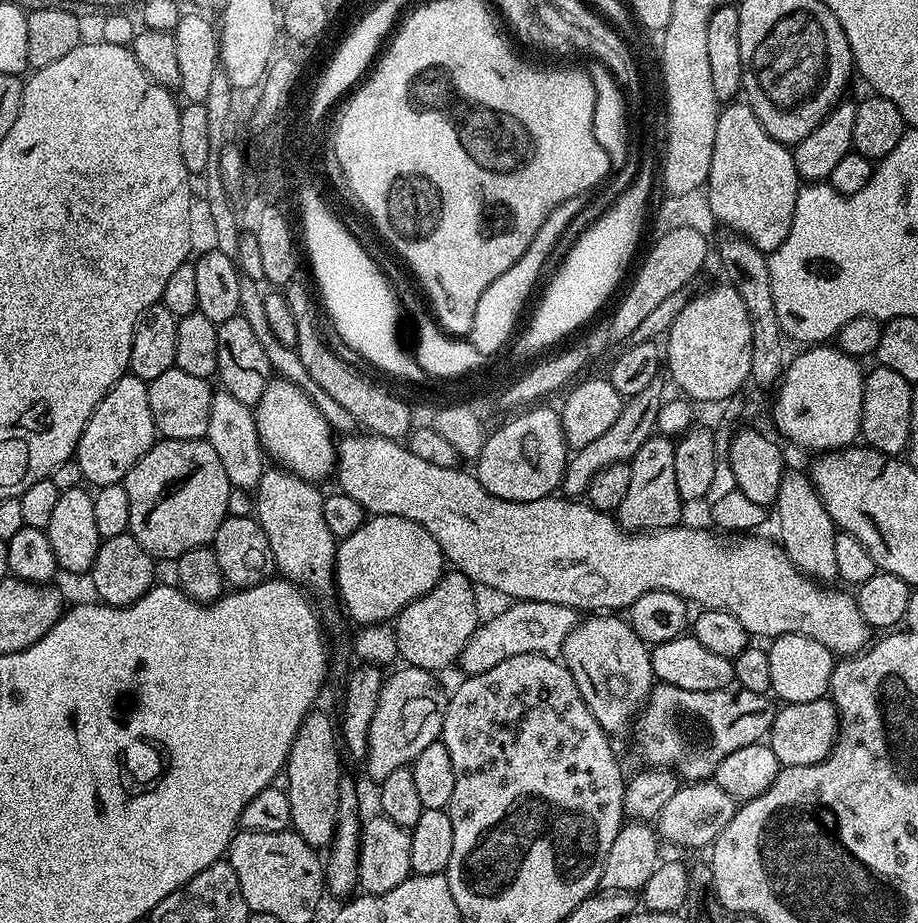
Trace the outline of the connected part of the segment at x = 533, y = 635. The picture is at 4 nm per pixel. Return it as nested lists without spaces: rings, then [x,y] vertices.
[[[517,600],[507,605],[497,616],[483,621],[474,630],[470,642],[462,650],[458,661],[461,673],[477,676],[498,662],[506,662],[506,658],[514,658],[518,654],[538,654],[539,656],[559,657],[563,650],[566,636],[578,623],[577,609],[558,606],[554,602],[534,602],[533,600]]]

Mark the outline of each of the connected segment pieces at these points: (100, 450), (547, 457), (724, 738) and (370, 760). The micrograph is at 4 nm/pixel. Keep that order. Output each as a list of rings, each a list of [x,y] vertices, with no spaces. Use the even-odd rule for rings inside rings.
[[[126,374],[118,378],[114,386],[110,386],[102,402],[98,402],[94,414],[90,414],[82,430],[82,438],[76,447],[74,459],[89,485],[96,488],[110,486],[121,483],[134,462],[138,462],[142,454],[149,452],[157,439],[154,418],[150,414],[148,384],[142,378]]]
[[[532,406],[521,416],[487,433],[479,456],[475,457],[474,475],[491,496],[510,502],[534,502],[553,495],[564,483],[570,449],[564,437],[559,411]]]
[[[657,683],[634,720],[636,748],[647,763],[645,765],[667,768],[684,782],[704,782],[715,777],[718,762],[722,762],[726,754],[732,754],[742,746],[761,743],[776,720],[778,708],[773,697],[768,694],[754,694],[745,688],[732,691],[728,688],[713,692],[678,690],[678,686],[673,684]]]
[[[400,666],[393,676],[385,679],[368,735],[366,765],[373,782],[386,779],[393,770],[409,767],[426,746],[440,740],[440,732],[444,729],[446,692],[436,685],[436,680],[433,673],[411,666]]]

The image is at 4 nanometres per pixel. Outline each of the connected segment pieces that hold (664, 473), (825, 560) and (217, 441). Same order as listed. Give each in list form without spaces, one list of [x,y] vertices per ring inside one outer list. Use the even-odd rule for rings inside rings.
[[[653,434],[649,440],[642,442],[638,454],[634,454],[630,461],[630,486],[626,490],[626,498],[622,498],[622,506],[614,513],[621,528],[630,532],[656,532],[659,528],[675,528],[681,523],[682,501],[678,494],[678,485],[674,482],[675,449],[675,443],[663,434]]]
[[[785,471],[775,498],[774,510],[778,516],[779,543],[796,568],[818,582],[835,581],[837,562],[834,538],[838,530],[805,473]]]
[[[223,390],[213,391],[206,439],[210,446],[214,446],[214,454],[218,454],[233,489],[255,490],[266,467],[266,453],[260,446],[255,411],[249,405],[238,402],[234,394]]]

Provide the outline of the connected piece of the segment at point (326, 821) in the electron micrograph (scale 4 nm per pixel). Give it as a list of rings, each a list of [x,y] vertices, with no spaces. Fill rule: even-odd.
[[[313,710],[302,722],[286,765],[286,791],[290,802],[291,831],[296,832],[311,848],[327,849],[332,842],[338,818],[338,786],[342,779],[340,756],[342,748],[338,743],[338,728],[326,713]]]

